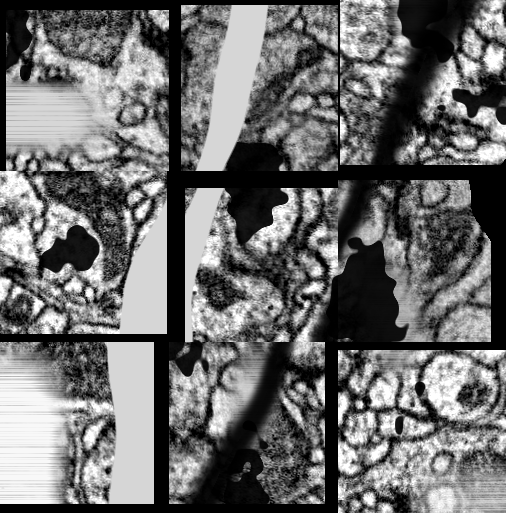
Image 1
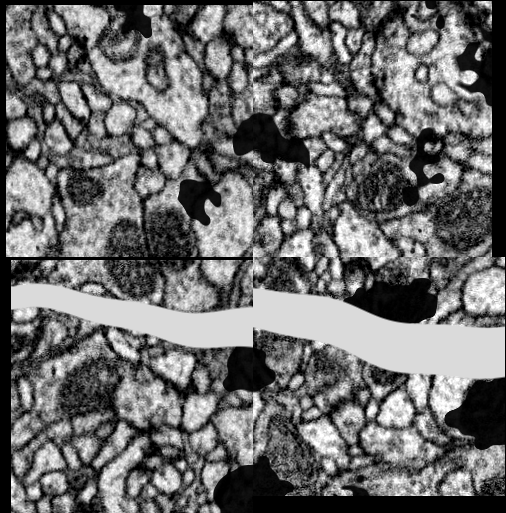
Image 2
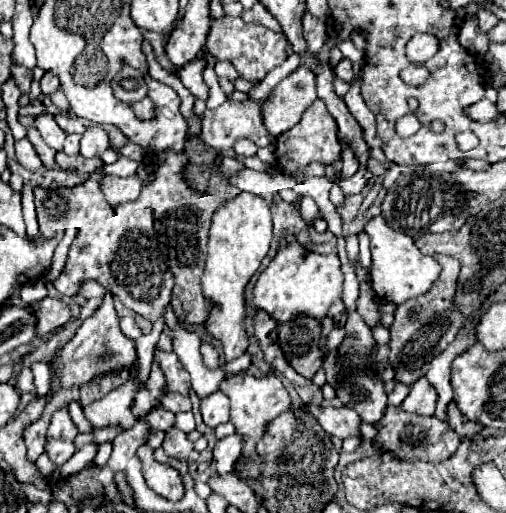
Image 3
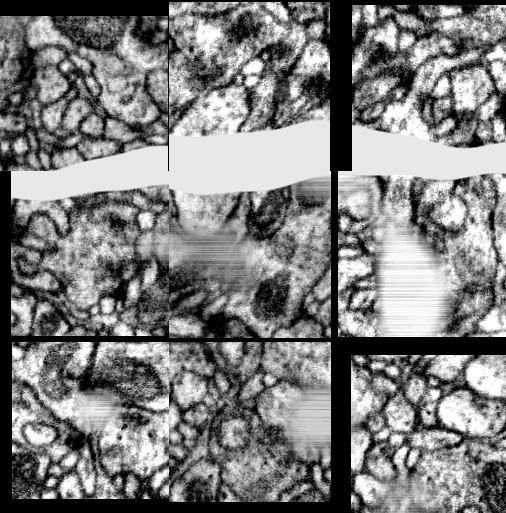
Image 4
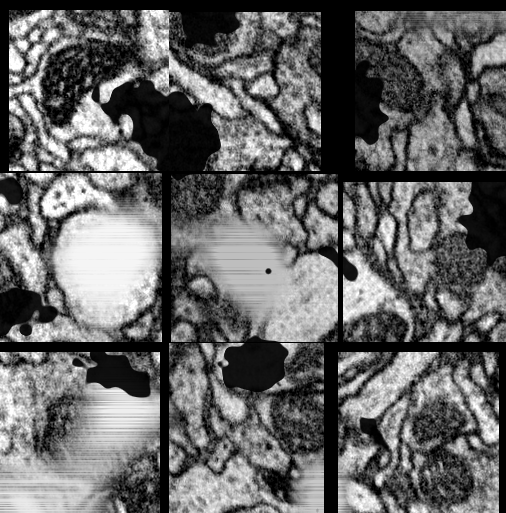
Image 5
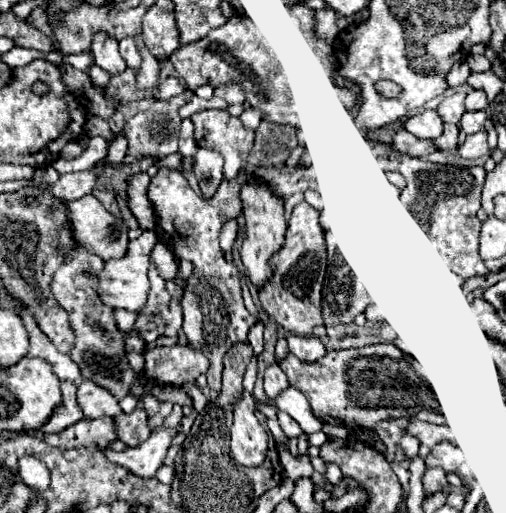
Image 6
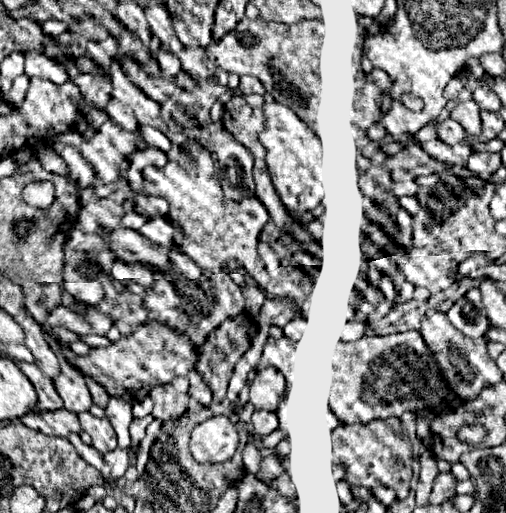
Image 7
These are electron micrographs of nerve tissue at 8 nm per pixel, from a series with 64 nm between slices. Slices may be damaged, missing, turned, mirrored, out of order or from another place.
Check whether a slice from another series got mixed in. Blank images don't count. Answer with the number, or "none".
5

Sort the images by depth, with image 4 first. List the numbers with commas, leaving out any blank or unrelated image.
4, 7, 1, 6, 2, 3

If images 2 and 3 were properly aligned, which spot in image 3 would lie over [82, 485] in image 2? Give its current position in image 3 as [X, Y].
[93, 458]

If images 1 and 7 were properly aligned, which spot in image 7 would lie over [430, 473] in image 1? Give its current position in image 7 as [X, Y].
[41, 475]

